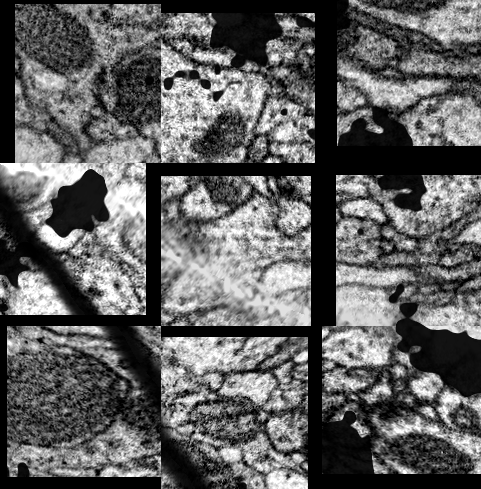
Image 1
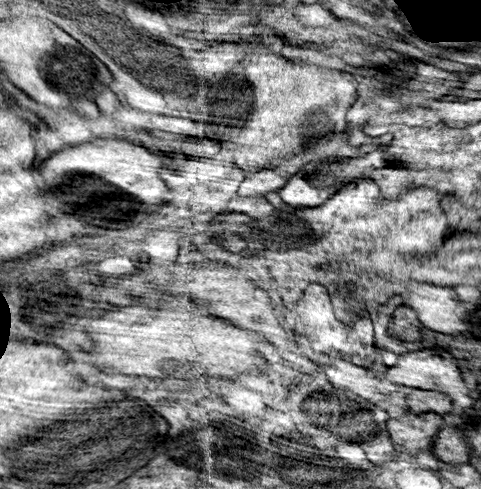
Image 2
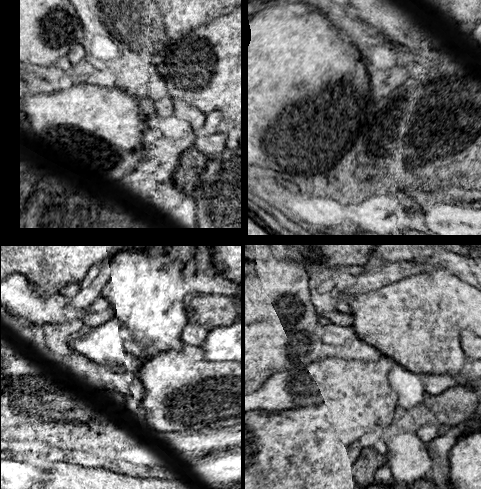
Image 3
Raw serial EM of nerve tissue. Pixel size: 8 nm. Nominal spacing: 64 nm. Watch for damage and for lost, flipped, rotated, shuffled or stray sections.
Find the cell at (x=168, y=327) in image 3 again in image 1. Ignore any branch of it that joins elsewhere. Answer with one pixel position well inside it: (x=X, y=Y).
(x=365, y=348)

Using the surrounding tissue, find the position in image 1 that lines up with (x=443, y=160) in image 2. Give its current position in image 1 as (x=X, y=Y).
(x=370, y=191)

